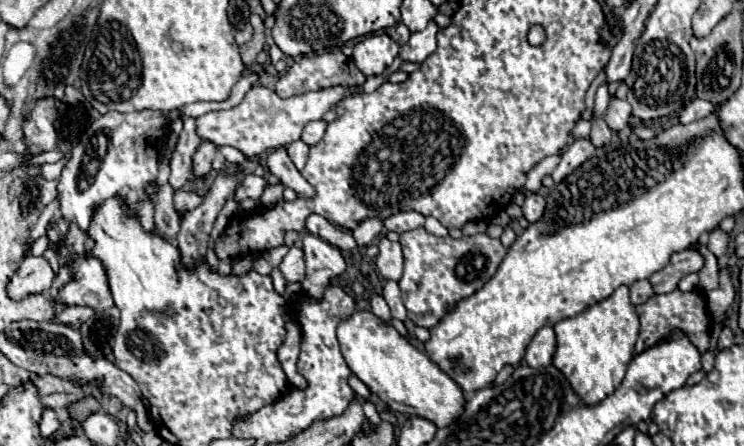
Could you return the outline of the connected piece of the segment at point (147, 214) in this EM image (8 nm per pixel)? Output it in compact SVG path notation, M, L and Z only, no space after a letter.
M150 198L142 202L142 206L138 210L138 216L140 216L140 222L142 222L144 230L152 232L152 228L154 228L154 202Z

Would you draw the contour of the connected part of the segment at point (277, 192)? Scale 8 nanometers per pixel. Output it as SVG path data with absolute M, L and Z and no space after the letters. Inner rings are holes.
M278 184L278 186L266 186L266 190L264 190L262 198L260 198L262 206L266 206L266 208L274 206L274 204L282 198L282 190L284 190L284 186L282 186L282 184Z

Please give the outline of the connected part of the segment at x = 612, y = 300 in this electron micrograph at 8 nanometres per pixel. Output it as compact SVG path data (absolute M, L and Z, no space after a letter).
M618 286L612 296L588 306L574 318L554 324L558 348L554 354L554 366L566 374L576 394L586 404L600 402L606 394L612 394L626 374L630 360L634 358L634 344L638 338L638 316L630 302L628 286Z

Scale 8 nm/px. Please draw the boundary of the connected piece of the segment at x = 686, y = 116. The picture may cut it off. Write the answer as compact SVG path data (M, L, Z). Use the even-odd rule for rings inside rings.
M694 98L690 100L680 112L678 112L678 120L680 124L690 124L694 120L700 120L700 116L706 116L710 112L714 112L716 106L712 102L706 102L706 100L700 100L700 98Z

